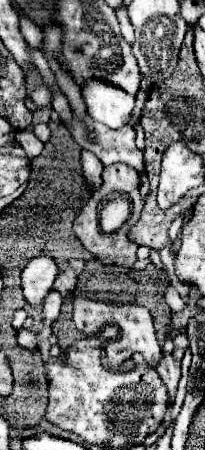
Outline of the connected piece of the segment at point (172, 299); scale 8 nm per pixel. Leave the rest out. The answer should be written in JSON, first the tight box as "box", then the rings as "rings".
{"box":[164,287,186,310],"rings":[[[170,287],[166,290],[164,297],[166,303],[169,307],[171,307],[172,310],[176,310],[176,307],[186,306],[179,293],[173,287]]]}

